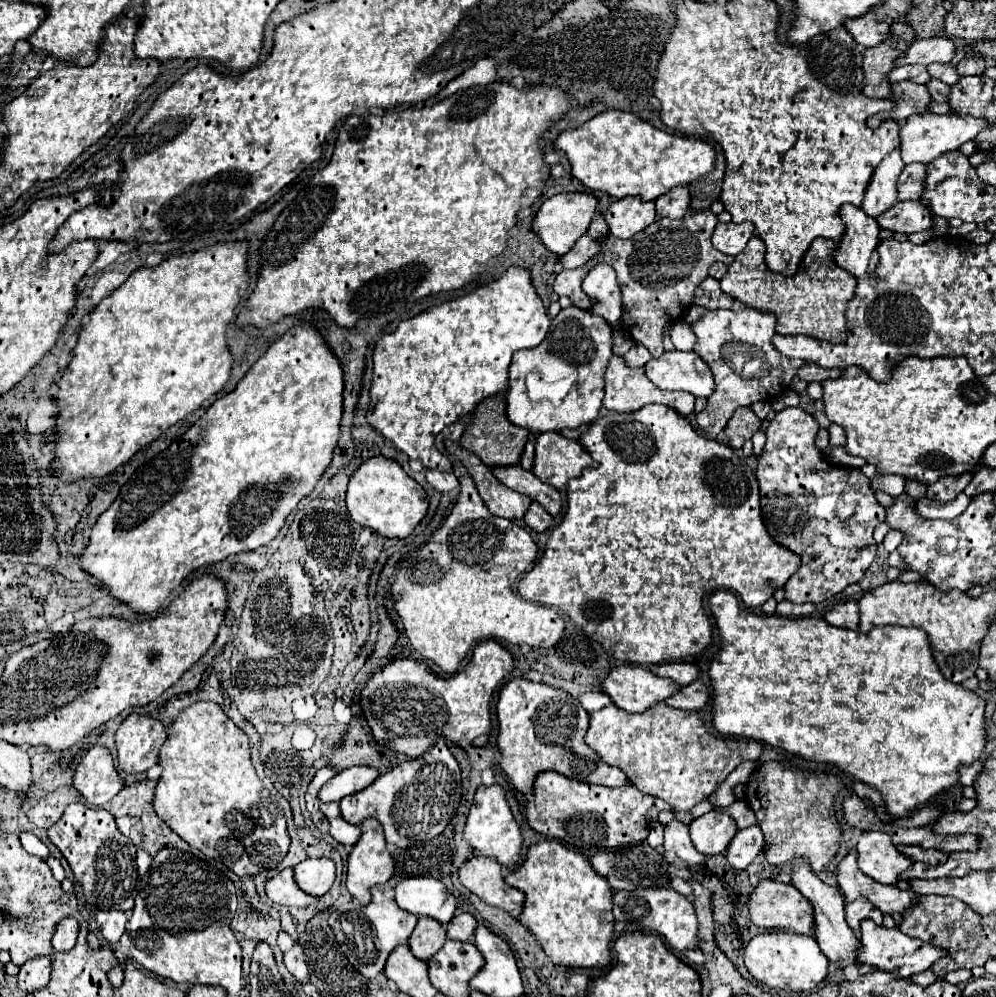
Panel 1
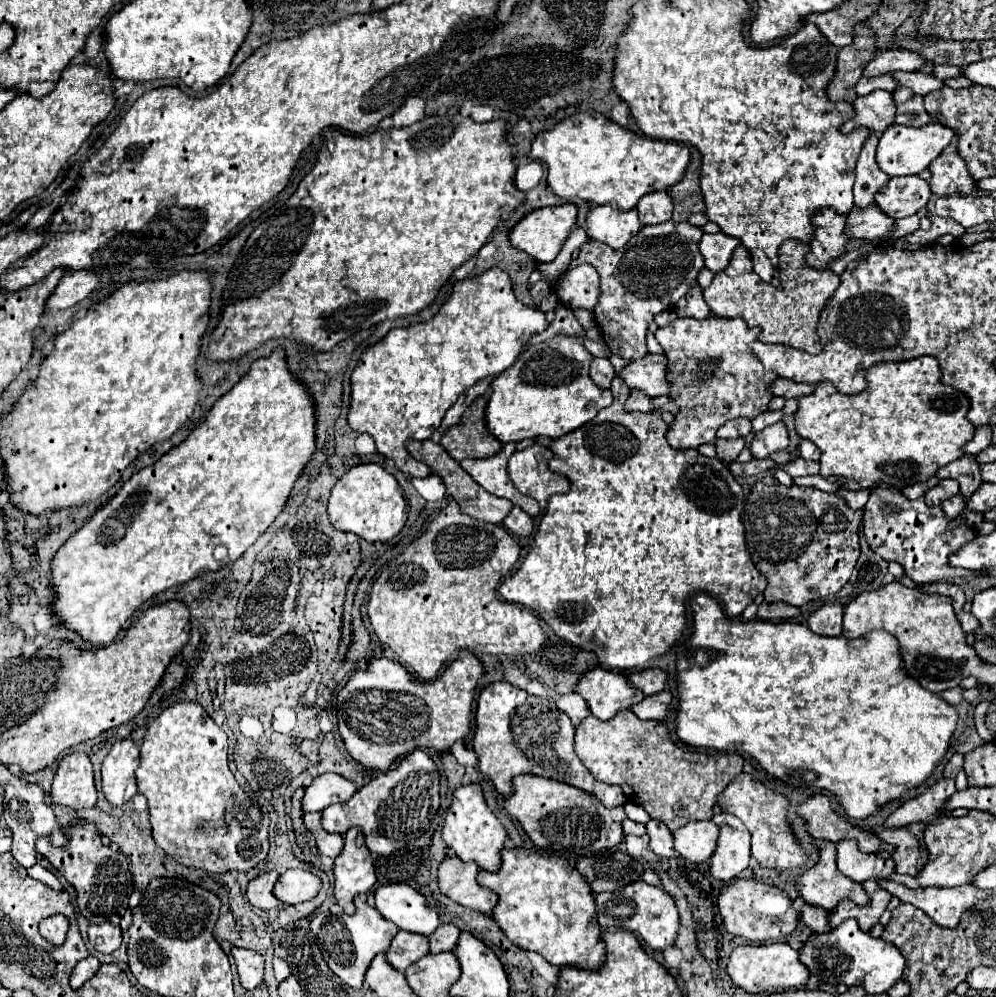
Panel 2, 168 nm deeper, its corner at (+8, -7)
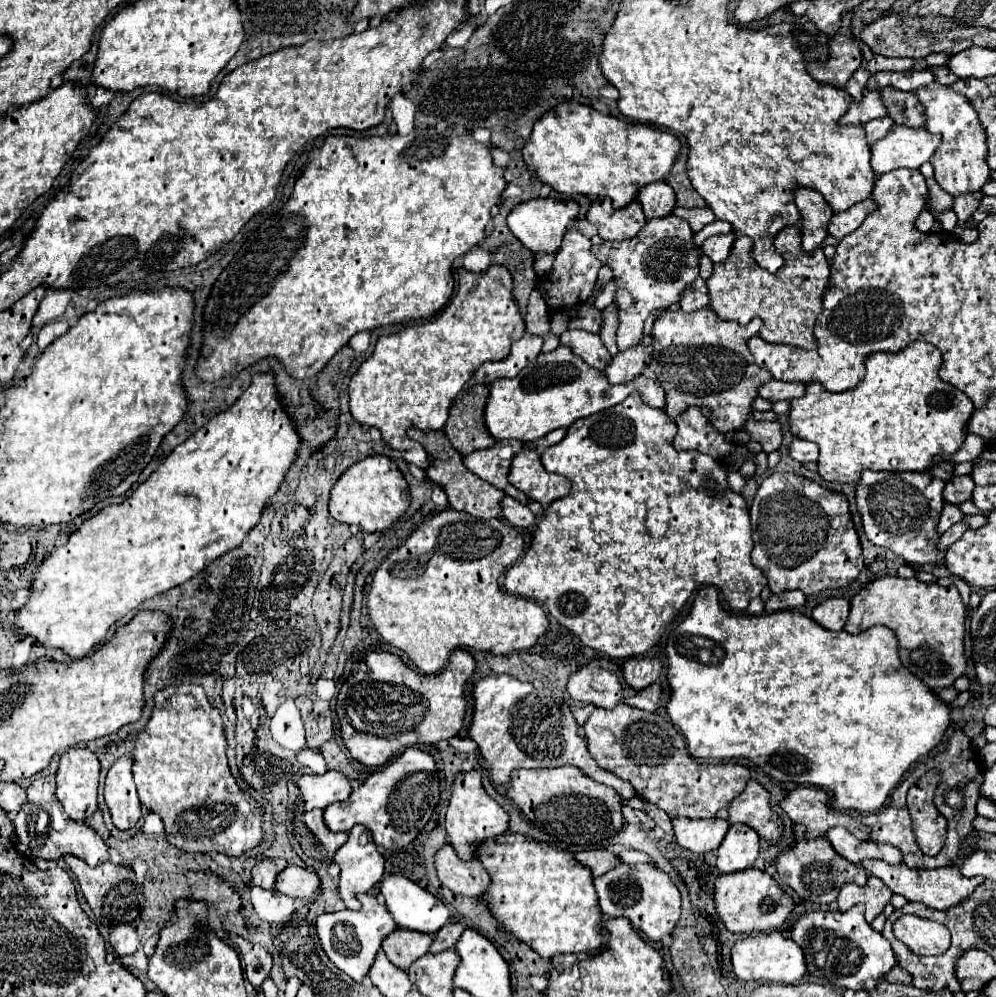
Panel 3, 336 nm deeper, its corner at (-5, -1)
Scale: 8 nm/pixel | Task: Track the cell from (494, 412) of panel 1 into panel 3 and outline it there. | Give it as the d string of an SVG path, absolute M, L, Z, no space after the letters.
M475 386L469 392L457 396L449 410L449 420L445 424L445 434L463 456L491 448L497 440L489 434L485 426L485 404L489 398L489 386Z

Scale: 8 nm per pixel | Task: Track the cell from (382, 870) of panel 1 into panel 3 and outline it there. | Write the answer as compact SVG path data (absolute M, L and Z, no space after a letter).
M353 826L353 830L349 832L349 840L335 852L333 860L341 868L339 892L341 892L341 898L343 898L345 906L351 908L351 910L359 910L361 902L357 900L357 894L359 892L369 892L383 878L383 870L385 870L385 858L377 852L377 846L371 838L371 832L367 832L365 826Z

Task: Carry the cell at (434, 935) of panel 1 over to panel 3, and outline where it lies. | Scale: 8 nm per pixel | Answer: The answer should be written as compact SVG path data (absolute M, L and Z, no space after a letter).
M397 928L393 934L387 936L387 940L383 940L383 950L395 966L407 970L417 958L429 952L431 944L433 944L431 934Z

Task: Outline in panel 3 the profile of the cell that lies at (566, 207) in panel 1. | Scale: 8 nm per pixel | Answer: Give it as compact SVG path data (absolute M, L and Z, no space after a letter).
M535 198L529 202L517 204L507 216L509 230L533 252L557 252L561 248L563 236L573 220L579 216L579 204L575 200L555 200L555 198Z

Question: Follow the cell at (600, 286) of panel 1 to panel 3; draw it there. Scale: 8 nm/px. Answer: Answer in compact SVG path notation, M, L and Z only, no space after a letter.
M567 230L563 238L563 246L559 248L555 264L553 264L553 272L541 284L541 294L547 306L549 308L569 306L569 294L571 294L571 302L579 302L579 304L585 302L595 288L599 268L601 268L601 262L591 254L591 240L583 236L579 230Z

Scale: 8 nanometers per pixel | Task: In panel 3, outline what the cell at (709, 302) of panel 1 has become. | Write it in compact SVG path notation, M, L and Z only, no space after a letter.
M697 278L697 280L683 292L683 298L681 298L679 306L681 306L683 312L695 312L695 310L707 308L709 302L711 302L711 298L709 298L707 284L705 284L703 278Z

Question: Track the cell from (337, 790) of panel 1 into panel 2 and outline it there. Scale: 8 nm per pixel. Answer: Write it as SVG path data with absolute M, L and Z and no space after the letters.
M320 774L318 778L312 780L310 786L304 788L304 798L302 798L302 812L322 812L326 806L334 802L346 802L352 798L356 792L356 786L338 776L338 774Z

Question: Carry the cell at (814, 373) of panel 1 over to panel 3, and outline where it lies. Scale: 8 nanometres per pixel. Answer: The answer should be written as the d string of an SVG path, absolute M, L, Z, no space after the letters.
M771 380L759 388L759 396L771 402L779 400L791 400L791 398L801 398L805 394L805 384L801 382L783 382L783 380Z

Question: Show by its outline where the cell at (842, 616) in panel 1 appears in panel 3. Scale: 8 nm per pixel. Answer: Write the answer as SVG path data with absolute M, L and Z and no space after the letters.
M829 598L813 610L813 620L827 630L843 630L849 618L851 604L845 598Z

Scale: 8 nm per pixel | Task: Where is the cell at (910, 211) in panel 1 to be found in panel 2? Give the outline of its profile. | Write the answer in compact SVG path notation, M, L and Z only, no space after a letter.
M878 206L870 208L852 208L846 216L846 236L850 238L882 238L894 226L894 220L888 218Z

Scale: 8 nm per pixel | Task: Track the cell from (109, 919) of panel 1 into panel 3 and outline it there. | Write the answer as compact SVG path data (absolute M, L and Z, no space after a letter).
M117 924L109 934L109 942L119 956L133 954L139 948L139 936L133 924Z

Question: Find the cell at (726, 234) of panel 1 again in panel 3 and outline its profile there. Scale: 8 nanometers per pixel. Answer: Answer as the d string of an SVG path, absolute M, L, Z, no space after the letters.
M729 232L729 234L721 234L721 236L711 236L703 242L703 254L709 256L715 264L717 262L723 262L727 260L727 254L731 252L731 246L735 244L737 240L737 234L735 232Z

